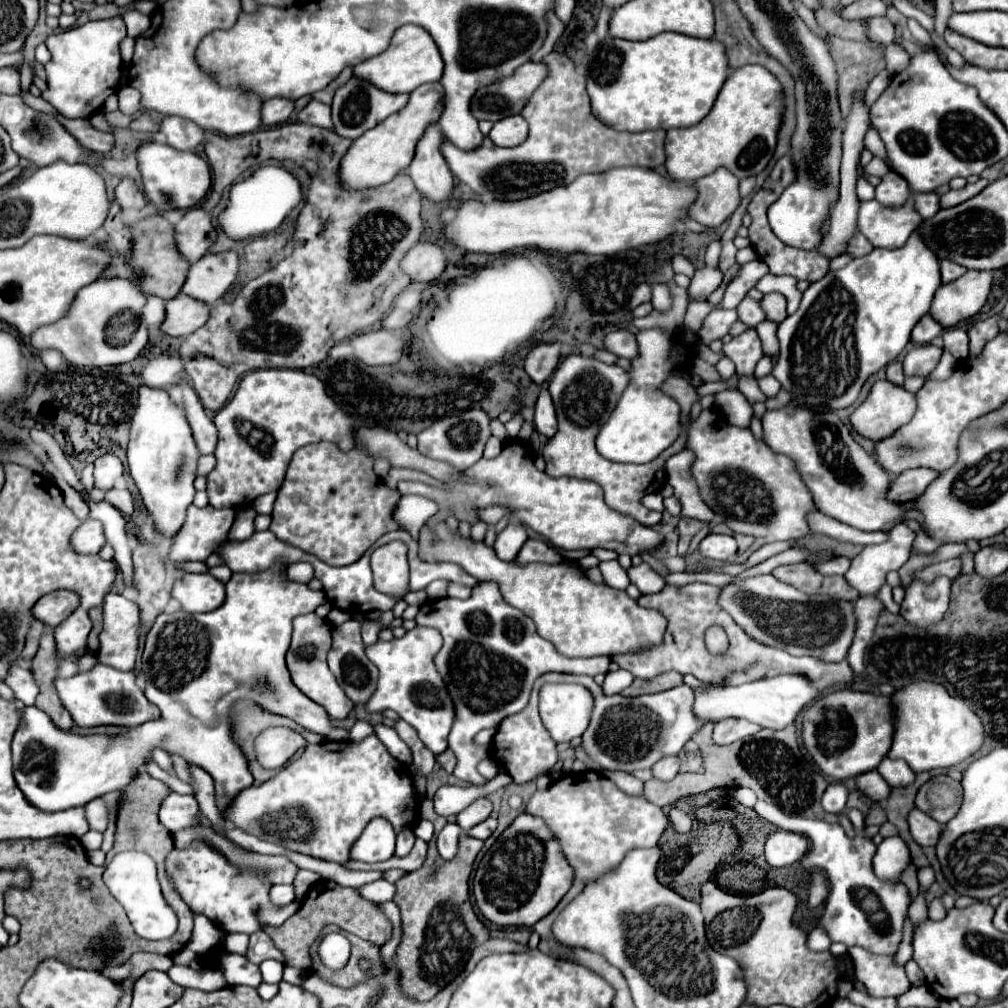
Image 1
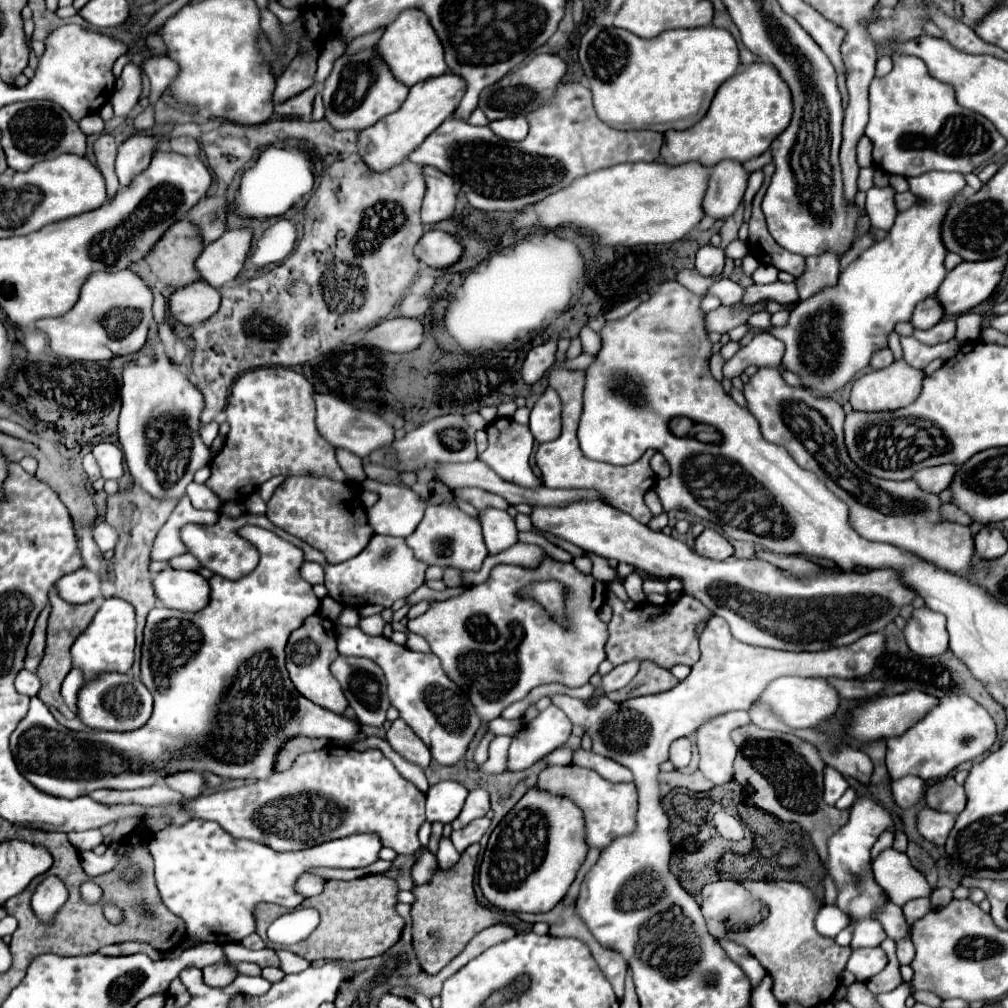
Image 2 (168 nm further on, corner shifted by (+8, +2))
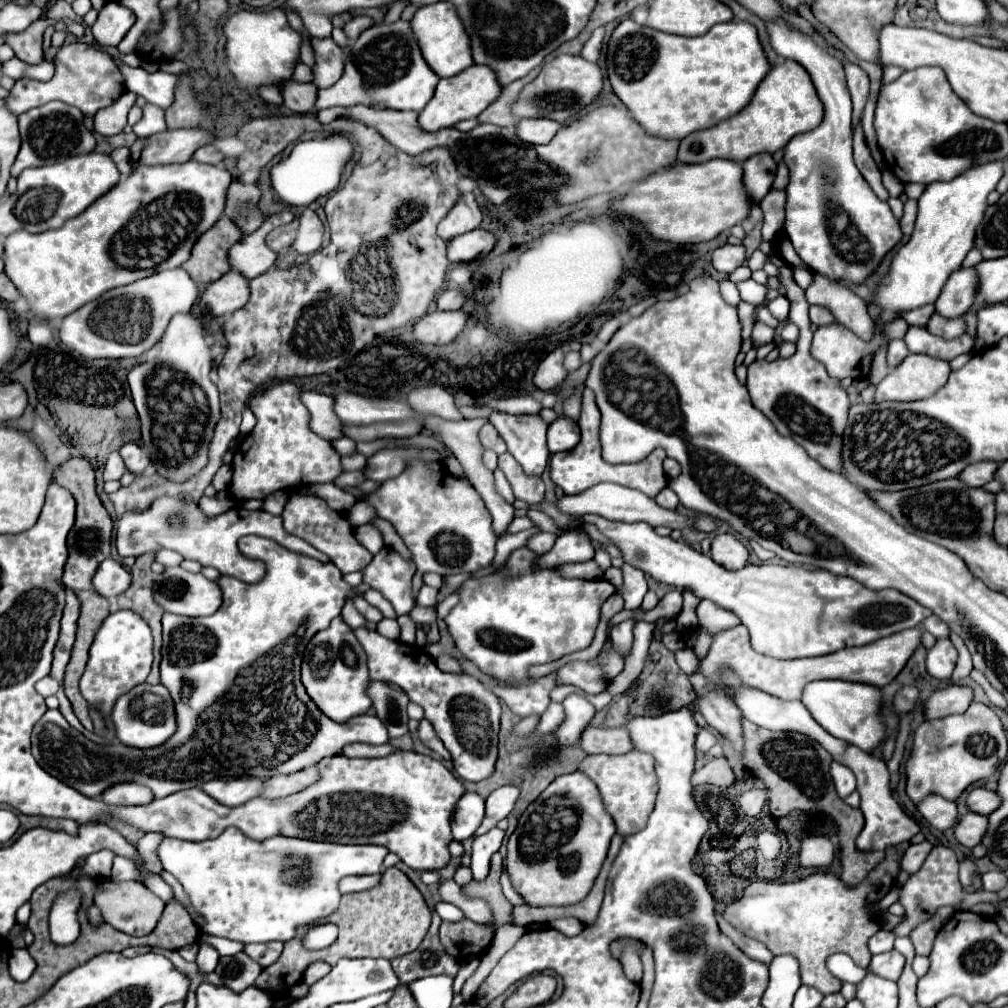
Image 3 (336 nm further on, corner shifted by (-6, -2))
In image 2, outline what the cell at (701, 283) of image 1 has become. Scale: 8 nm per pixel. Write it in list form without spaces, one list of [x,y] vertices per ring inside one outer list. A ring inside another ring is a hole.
[[[705,244],[697,252],[695,270],[701,276],[719,276],[721,270],[723,270],[723,262],[725,262],[725,252],[721,248]]]

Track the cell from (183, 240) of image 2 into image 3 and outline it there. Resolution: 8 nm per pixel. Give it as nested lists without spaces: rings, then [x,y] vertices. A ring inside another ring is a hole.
[[[223,216],[211,230],[207,230],[195,244],[191,258],[183,264],[189,276],[195,282],[209,284],[219,280],[223,274],[231,270],[229,264],[229,248],[241,238],[237,224]]]

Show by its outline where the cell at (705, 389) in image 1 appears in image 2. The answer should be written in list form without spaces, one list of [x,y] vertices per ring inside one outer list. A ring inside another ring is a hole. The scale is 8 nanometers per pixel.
[[[767,332],[757,334],[745,348],[741,348],[725,366],[723,366],[723,376],[733,380],[745,372],[747,366],[777,366],[779,364],[779,354],[783,352],[783,344],[769,336]]]

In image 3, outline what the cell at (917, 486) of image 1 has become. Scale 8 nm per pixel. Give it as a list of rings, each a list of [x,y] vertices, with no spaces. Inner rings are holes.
[[[981,460],[979,464],[969,464],[957,478],[963,480],[967,486],[985,486],[995,478],[997,468],[999,468],[999,462]]]

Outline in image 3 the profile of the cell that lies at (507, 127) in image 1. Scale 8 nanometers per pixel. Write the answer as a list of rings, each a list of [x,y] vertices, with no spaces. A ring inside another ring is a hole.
[[[525,118],[517,126],[517,136],[529,144],[549,144],[561,124],[547,118]]]

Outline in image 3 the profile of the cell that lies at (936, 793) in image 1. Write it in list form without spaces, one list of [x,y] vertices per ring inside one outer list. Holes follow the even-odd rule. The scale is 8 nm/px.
[[[975,788],[969,792],[967,796],[967,806],[971,808],[971,812],[977,812],[977,814],[991,814],[995,812],[995,808],[999,808],[1001,800],[997,796],[997,792],[993,790],[985,790],[985,788]]]

